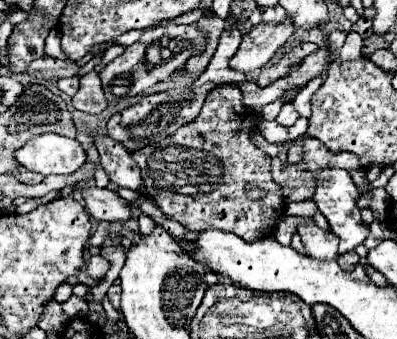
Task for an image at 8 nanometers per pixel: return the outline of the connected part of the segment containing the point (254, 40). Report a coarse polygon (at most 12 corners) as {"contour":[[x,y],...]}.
{"contour":[[291,16],[261,22],[231,58],[235,72],[261,70],[293,34]]}

